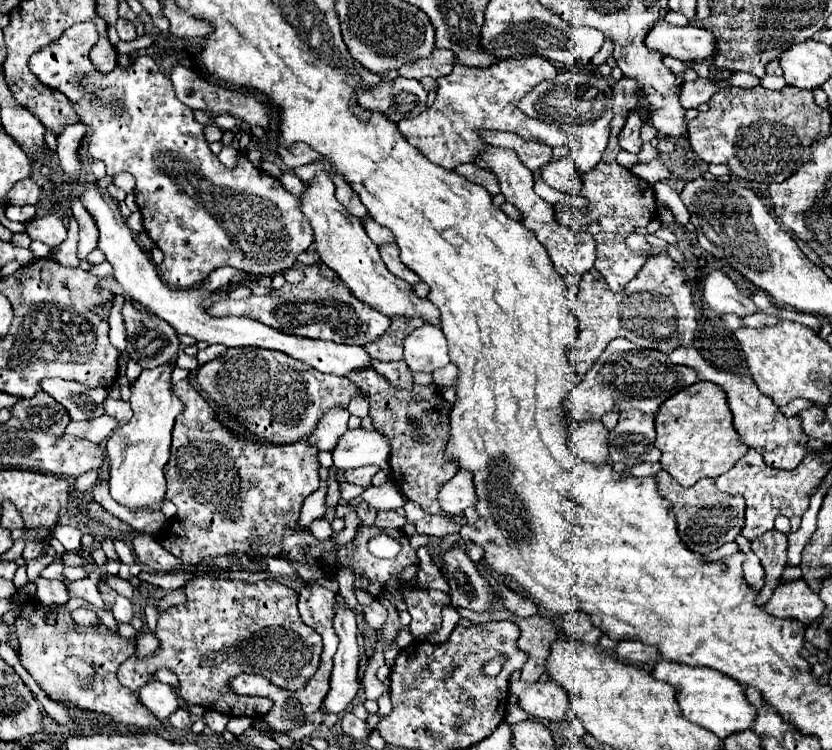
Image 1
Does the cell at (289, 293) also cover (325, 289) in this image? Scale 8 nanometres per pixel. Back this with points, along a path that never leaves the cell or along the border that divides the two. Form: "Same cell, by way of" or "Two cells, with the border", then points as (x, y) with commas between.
Same cell, by way of (306, 294)

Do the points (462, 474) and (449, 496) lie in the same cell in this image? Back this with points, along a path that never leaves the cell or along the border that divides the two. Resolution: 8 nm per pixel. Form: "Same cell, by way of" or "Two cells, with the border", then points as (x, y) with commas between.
Same cell, by way of (453, 485)

